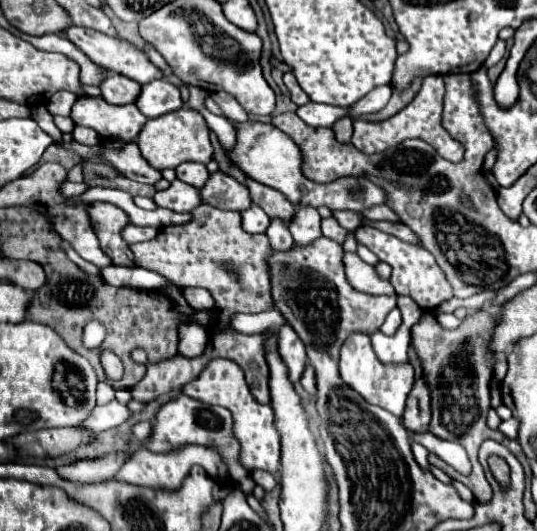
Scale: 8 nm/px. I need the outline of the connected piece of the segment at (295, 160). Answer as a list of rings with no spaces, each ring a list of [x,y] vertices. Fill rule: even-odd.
[[[246,121],[246,123],[236,123],[236,133],[238,133],[238,143],[232,149],[230,157],[238,163],[238,167],[258,183],[264,183],[272,189],[278,189],[280,193],[286,195],[286,199],[292,205],[326,205],[332,211],[354,211],[362,213],[364,209],[370,209],[374,205],[384,205],[388,201],[386,191],[378,185],[374,185],[366,177],[340,177],[332,183],[314,183],[304,177],[302,165],[304,157],[300,147],[280,129],[276,129],[270,123],[260,123],[260,121]]]

